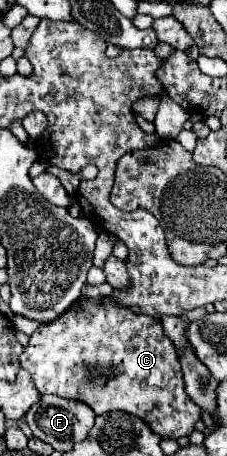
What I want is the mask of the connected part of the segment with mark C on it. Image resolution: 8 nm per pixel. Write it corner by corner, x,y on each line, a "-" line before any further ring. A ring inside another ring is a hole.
81,297
51,325
39,325
31,335
29,345
19,357
21,367
31,373
31,379
41,395
51,393
65,399
75,399
87,403
95,415
109,411
125,411
143,419
161,439
179,439
193,433
195,421
201,417
201,409
185,393
183,373
179,357
175,357
175,347
167,341
163,327
151,315
135,313
123,307
111,297

